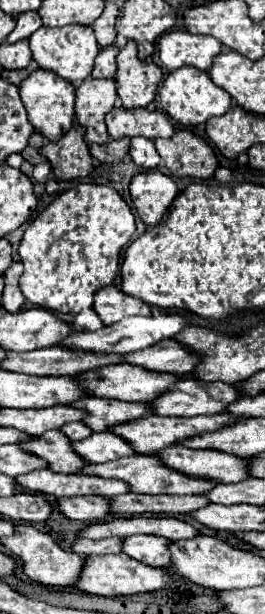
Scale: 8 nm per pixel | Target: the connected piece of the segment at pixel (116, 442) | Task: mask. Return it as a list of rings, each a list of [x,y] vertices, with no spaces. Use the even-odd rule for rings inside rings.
[[[100,432],[92,434],[86,440],[74,442],[74,450],[88,462],[100,464],[100,462],[110,462],[114,458],[124,458],[130,454],[136,454],[130,442],[124,438],[118,438],[114,432]]]

